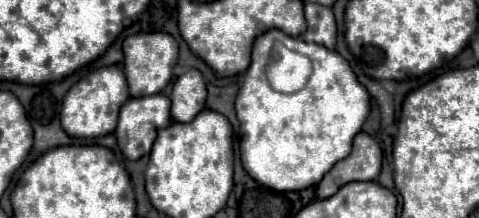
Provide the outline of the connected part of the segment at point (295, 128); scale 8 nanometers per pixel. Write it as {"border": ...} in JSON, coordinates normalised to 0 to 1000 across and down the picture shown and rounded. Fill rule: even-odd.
{"border":[[[566,133],[537,170],[524,307],[491,454],[495,546],[503,564],[499,693],[507,775],[537,839],[570,876],[633,876],[662,849],[708,729],[729,711],[737,628],[754,601],[770,500],[775,445],[766,408],[745,372],[729,289],[708,243]],[[574,197],[649,271],[653,335],[628,417],[582,427],[562,390],[557,298],[566,289],[566,216]]]}

